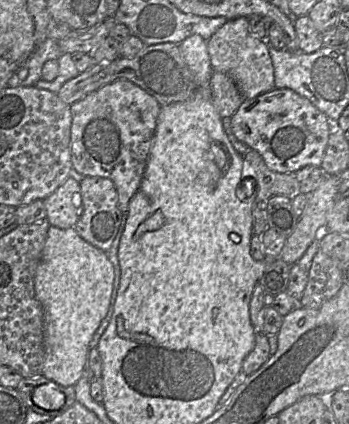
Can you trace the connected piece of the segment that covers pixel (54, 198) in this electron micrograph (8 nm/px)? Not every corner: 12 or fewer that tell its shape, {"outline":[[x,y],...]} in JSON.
{"outline":[[70,176],[44,199],[51,226],[74,228],[80,183]]}

